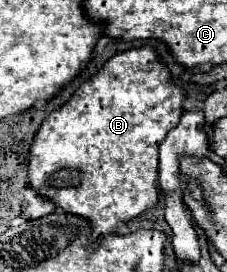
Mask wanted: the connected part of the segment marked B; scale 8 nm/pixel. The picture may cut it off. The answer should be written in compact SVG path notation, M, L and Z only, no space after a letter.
M150 44L146 46L140 46L140 48L132 48L132 50L126 50L126 52L120 52L116 56L112 56L90 80L86 80L84 84L80 84L76 88L76 92L72 94L72 98L60 106L60 110L54 110L50 112L42 126L38 128L36 136L34 136L34 142L30 146L30 158L28 158L28 186L40 194L42 198L50 200L56 208L60 208L62 212L66 214L74 214L74 216L80 216L84 220L90 222L92 226L92 242L100 236L106 236L110 232L116 230L118 224L126 224L130 222L132 218L136 218L138 214L142 214L146 208L154 206L158 202L158 188L156 188L156 176L158 176L158 146L160 142L166 138L166 134L178 124L178 118L182 116L182 102L184 102L186 94L176 88L172 82L170 82L170 72L168 68L158 60L158 54L152 50Z

